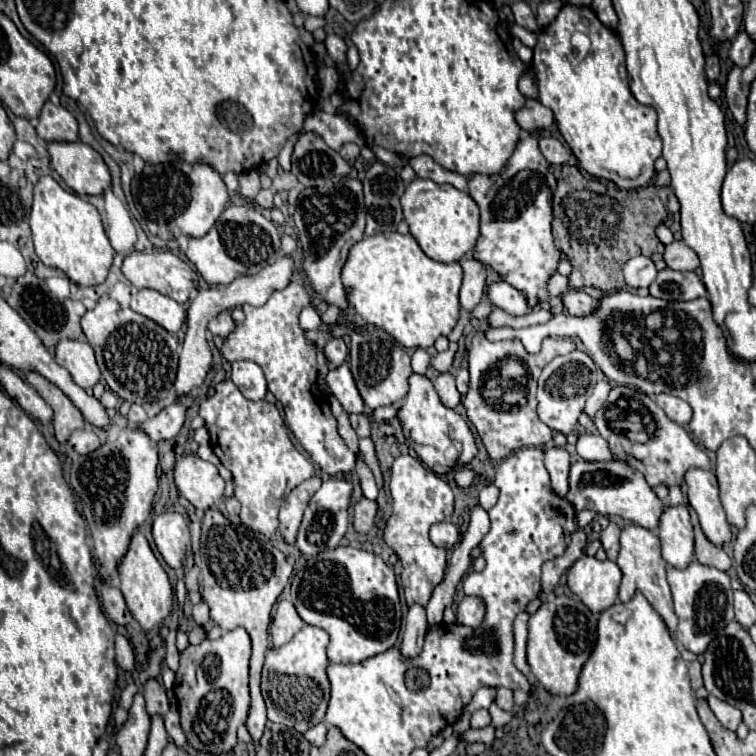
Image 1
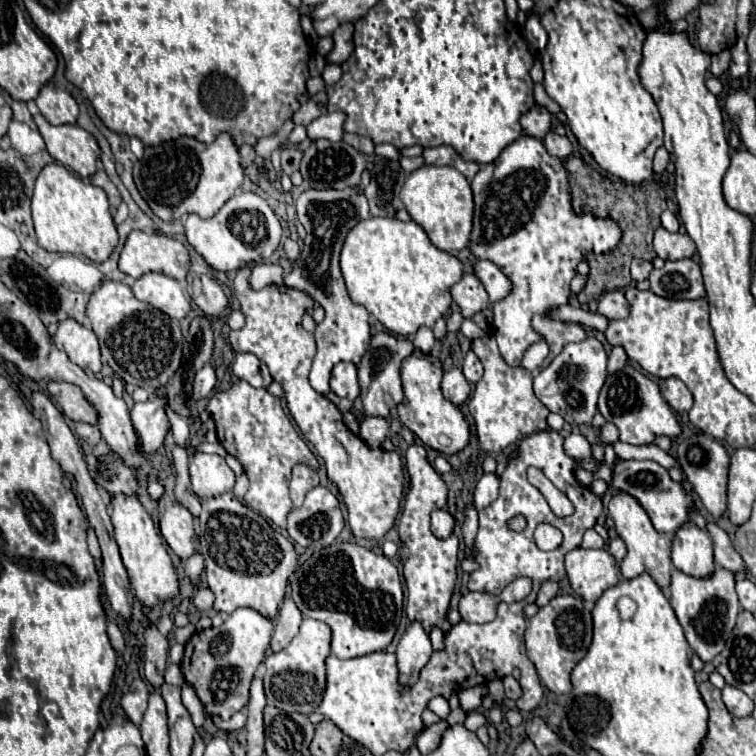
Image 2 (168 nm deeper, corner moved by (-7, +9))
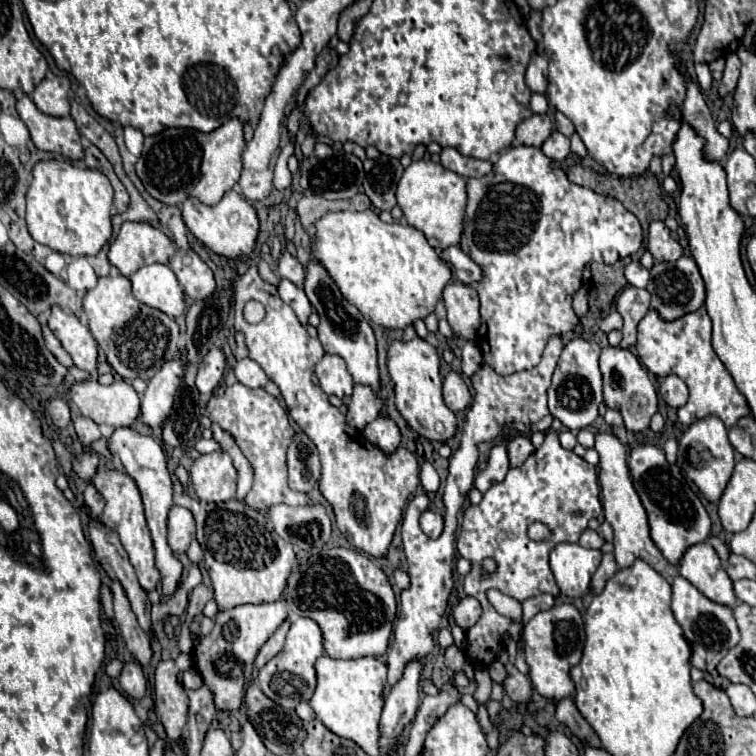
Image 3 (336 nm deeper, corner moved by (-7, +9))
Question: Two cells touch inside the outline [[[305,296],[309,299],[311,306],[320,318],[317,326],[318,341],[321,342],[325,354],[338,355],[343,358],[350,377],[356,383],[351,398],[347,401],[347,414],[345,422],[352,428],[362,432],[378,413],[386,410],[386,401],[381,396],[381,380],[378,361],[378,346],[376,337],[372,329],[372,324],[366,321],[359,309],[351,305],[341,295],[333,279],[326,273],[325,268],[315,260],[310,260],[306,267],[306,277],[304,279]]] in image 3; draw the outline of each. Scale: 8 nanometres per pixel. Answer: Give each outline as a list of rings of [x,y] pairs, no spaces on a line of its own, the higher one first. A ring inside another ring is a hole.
[[[310,260],[306,267],[304,279],[305,296],[309,299],[311,306],[320,318],[317,326],[318,341],[321,342],[325,354],[338,355],[343,358],[350,377],[356,384],[365,385],[375,395],[381,395],[381,380],[378,361],[378,346],[372,329],[372,324],[366,321],[359,309],[351,305],[341,295],[333,279],[326,273],[325,268],[315,260]]]
[[[355,384],[353,394],[346,403],[346,424],[362,432],[368,423],[374,421],[378,413],[386,410],[385,403],[384,398],[381,395],[375,395],[370,388]]]

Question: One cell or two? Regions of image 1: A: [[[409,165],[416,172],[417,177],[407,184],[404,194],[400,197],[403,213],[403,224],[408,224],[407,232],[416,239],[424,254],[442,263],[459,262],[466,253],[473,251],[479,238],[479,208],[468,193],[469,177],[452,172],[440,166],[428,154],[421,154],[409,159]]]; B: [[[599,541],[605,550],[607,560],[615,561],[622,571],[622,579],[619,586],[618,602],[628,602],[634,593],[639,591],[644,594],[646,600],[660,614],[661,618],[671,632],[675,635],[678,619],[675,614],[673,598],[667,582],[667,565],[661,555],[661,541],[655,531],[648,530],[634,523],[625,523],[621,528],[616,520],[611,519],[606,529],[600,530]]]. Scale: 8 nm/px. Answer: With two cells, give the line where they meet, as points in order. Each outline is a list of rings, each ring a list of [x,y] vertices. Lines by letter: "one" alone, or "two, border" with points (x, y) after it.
A: two, border (417, 177), (431, 179), (438, 183), (450, 183), (458, 189), (467, 191)
B: two, border (621, 528), (618, 536), (618, 551), (615, 561)

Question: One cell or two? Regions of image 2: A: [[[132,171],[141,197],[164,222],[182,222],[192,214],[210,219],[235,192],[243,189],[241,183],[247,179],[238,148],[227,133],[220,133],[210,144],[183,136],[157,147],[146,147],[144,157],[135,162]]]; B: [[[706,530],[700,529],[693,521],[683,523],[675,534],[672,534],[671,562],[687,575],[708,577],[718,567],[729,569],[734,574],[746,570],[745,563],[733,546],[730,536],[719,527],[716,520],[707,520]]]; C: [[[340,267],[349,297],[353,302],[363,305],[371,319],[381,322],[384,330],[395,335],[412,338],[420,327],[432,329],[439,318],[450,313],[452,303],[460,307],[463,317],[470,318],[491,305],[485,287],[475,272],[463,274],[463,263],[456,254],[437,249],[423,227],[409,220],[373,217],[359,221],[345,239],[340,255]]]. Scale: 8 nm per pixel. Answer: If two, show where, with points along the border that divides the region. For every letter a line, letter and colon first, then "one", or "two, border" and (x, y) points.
A: one
B: two, border (706, 529), (712, 544), (713, 562), (716, 567)
C: two, border (463, 274), (450, 289), (450, 295), (454, 302)

